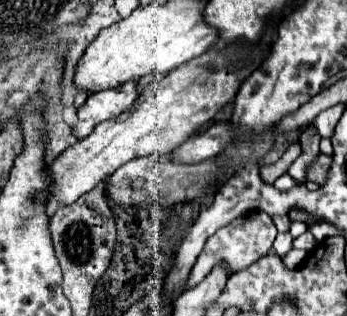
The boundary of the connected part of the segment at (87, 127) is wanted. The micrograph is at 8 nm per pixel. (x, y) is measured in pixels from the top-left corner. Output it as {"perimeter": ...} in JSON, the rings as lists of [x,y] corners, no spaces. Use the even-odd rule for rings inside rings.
{"perimeter":[[[133,81],[115,89],[91,93],[85,99],[85,103],[77,109],[77,123],[73,125],[73,135],[77,139],[91,135],[95,125],[127,111],[135,103],[135,99],[137,99],[137,85]]]}

